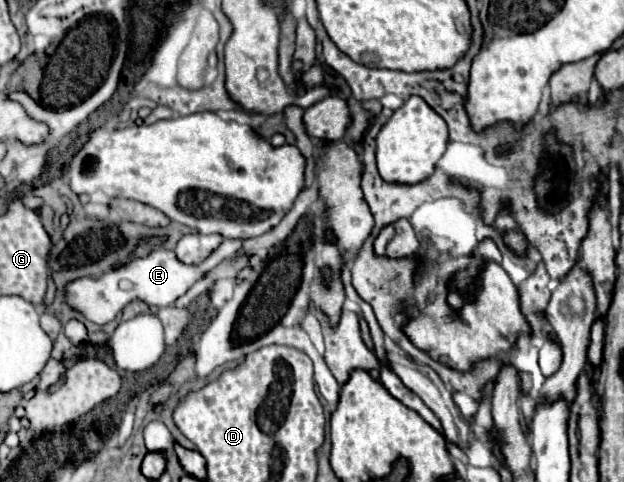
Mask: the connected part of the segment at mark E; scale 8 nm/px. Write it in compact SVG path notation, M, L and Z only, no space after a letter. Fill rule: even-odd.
M226 240L220 244L220 248L212 256L208 256L204 262L200 262L196 266L188 266L188 264L180 262L176 258L174 250L154 248L146 256L130 260L124 266L112 268L112 270L100 274L98 278L80 276L80 278L70 280L64 286L64 300L74 312L80 312L86 320L90 320L98 326L112 322L134 300L142 300L154 308L166 308L166 306L172 306L180 296L184 296L192 288L192 284L198 282L204 274L208 274L214 266L218 266L228 256L234 256L234 252L238 252L240 246L242 246L240 240Z

